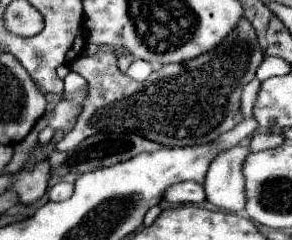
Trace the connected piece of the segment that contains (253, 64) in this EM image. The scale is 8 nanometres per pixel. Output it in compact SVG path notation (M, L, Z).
M242 18L210 52L180 64L164 64L144 82L122 74L116 66L116 54L110 50L98 50L94 56L76 58L70 70L88 80L90 92L76 126L56 144L56 150L66 152L92 134L102 130L116 132L116 128L118 132L138 134L164 146L208 144L242 122L240 92L242 86L256 76L262 60L264 50L258 46L256 32L246 18Z

